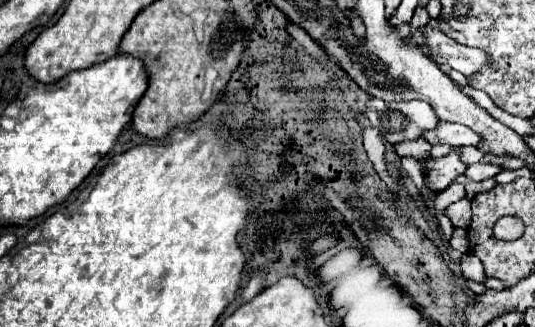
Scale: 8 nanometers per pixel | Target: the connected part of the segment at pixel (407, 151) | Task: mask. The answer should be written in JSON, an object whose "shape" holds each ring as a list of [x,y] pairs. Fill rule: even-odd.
{"shape":[[[417,139],[417,141],[407,141],[407,143],[399,143],[395,145],[395,153],[399,157],[413,157],[417,161],[423,161],[423,159],[429,159],[429,153],[431,153],[431,143],[427,139]]]}

